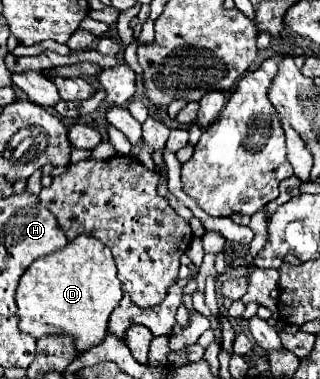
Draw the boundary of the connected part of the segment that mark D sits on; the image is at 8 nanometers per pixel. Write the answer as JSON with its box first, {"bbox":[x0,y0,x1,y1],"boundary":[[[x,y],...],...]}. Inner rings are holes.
{"bbox":[16,236,122,352],"boundary":[[[78,236],[72,242],[68,242],[62,250],[38,258],[20,278],[18,290],[16,290],[16,304],[18,304],[18,328],[32,338],[42,338],[42,336],[52,336],[52,334],[62,334],[62,336],[72,336],[74,346],[78,352],[86,352],[92,346],[98,346],[106,332],[108,332],[108,318],[112,310],[118,306],[122,300],[122,282],[116,276],[116,264],[110,254],[110,250],[96,240],[94,236]]]}

